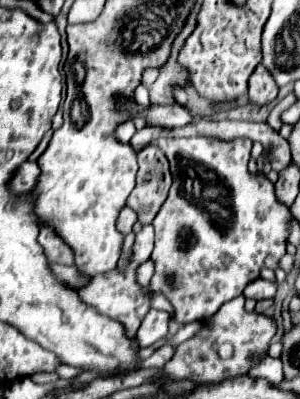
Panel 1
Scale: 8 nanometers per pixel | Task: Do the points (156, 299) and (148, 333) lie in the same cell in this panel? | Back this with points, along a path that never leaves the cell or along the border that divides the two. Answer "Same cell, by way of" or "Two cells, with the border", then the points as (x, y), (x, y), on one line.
Two cells, with the border (152, 309), (168, 312), (168, 314), (170, 314), (170, 316), (173, 319)

